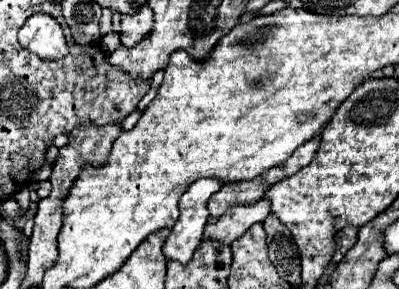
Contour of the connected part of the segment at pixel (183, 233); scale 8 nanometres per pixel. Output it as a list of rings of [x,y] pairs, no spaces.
[[[198,179],[180,197],[180,217],[172,227],[162,251],[166,259],[188,263],[202,241],[204,225],[208,223],[208,199],[218,191],[222,183],[218,179]]]

